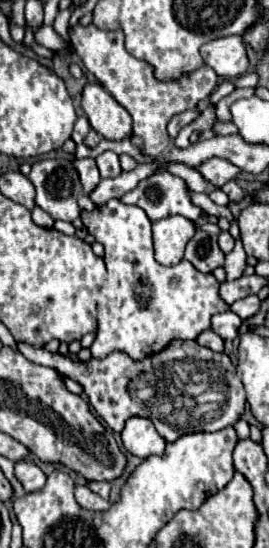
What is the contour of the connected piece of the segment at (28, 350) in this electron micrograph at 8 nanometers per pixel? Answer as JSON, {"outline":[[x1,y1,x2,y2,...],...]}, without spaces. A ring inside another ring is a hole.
{"outline":[[18,341,18,351,28,361,52,367,60,375,78,381,84,387,90,405,114,431,122,431,126,419,140,415,148,417,166,441,176,441,186,433,220,431,238,421,244,413,246,393,236,375,236,365,224,351,214,353,196,341,172,341,166,349,144,361,134,361,126,353,110,353,104,359,92,357,88,361,78,361,70,355,50,353,46,347,34,347,24,341],[158,369,172,371,160,373]]}

